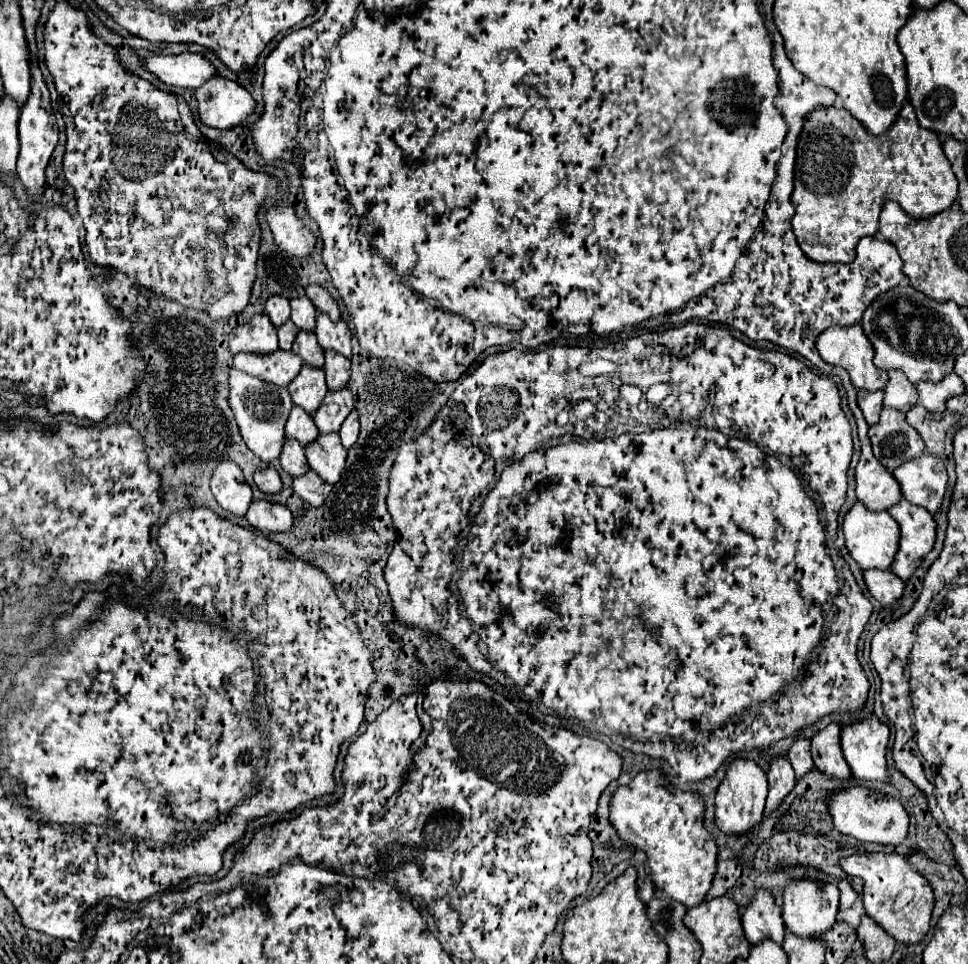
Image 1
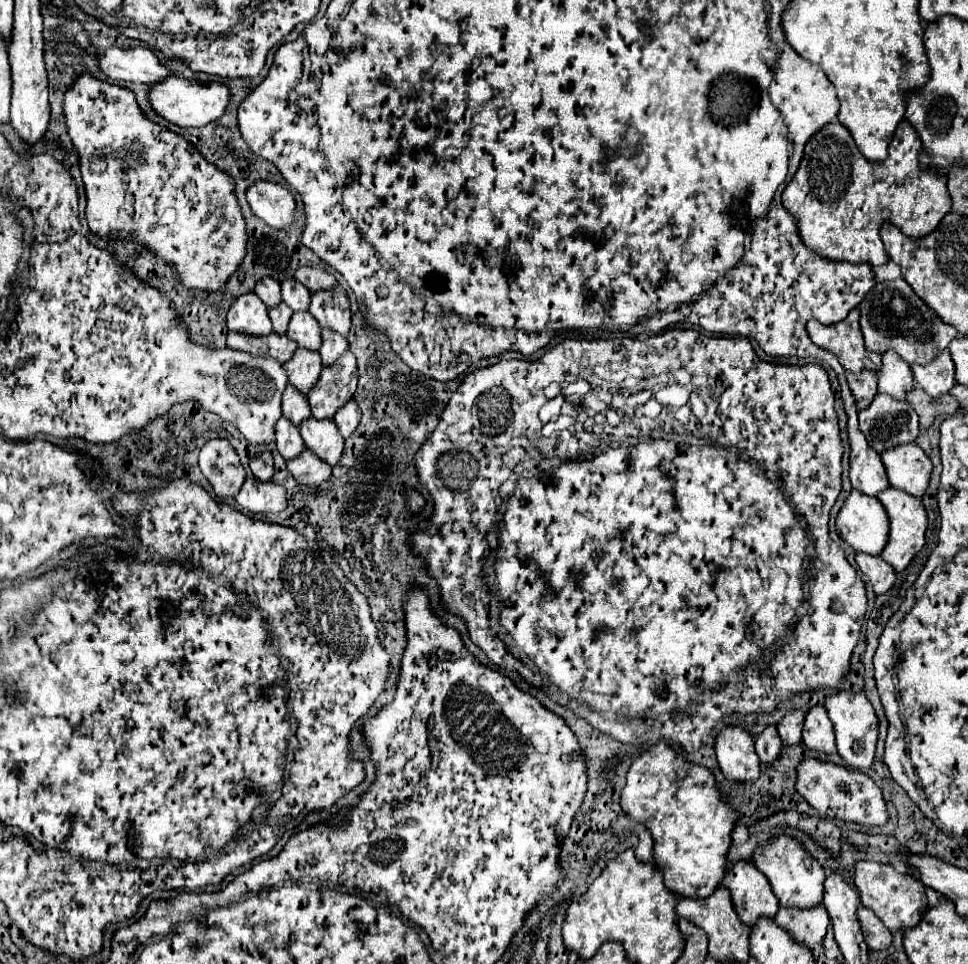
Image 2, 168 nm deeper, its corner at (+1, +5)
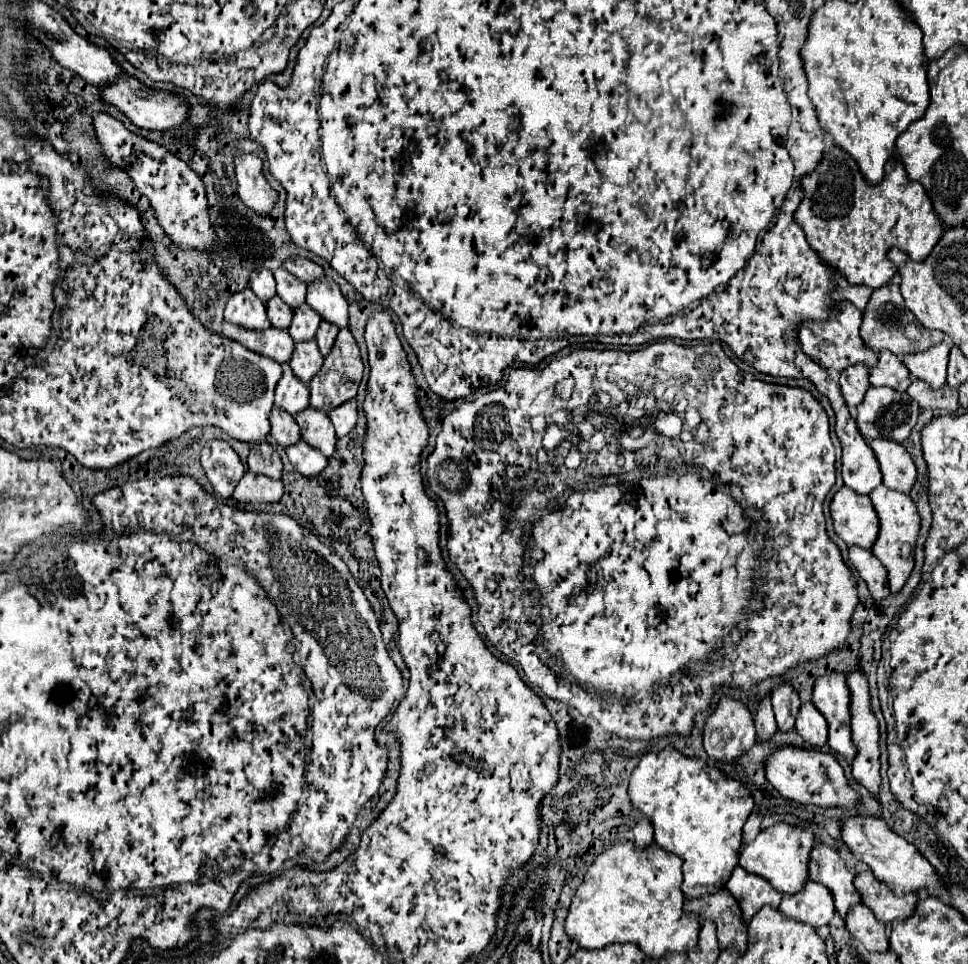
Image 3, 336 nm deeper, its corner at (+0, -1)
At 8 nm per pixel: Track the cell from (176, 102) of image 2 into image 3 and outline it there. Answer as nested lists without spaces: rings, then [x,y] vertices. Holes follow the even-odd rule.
[[[120,74],[116,80],[108,82],[100,90],[100,98],[106,104],[118,108],[126,118],[130,118],[130,122],[134,126],[146,128],[146,130],[168,130],[168,128],[180,126],[188,114],[188,106],[184,102],[180,102],[176,96],[172,96],[168,92],[152,92],[128,74]]]

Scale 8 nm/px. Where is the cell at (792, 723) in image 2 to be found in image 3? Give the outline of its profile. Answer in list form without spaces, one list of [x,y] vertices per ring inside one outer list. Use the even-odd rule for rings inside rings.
[[[784,682],[772,688],[772,708],[776,714],[776,724],[780,730],[794,730],[794,720],[800,708],[800,698],[798,692],[794,690],[792,684]]]

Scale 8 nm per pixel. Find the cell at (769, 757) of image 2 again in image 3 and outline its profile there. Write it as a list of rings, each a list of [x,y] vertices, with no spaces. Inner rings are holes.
[[[764,696],[758,702],[756,714],[754,714],[754,724],[756,724],[756,732],[758,732],[760,740],[768,740],[778,730],[776,720],[774,720],[774,712],[770,706],[770,696]]]

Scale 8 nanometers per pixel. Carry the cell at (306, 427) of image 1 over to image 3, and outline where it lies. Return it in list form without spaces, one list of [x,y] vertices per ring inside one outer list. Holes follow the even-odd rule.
[[[288,362],[282,364],[282,378],[276,384],[276,406],[286,410],[288,414],[298,414],[300,410],[308,408],[308,386],[300,382],[294,374]]]

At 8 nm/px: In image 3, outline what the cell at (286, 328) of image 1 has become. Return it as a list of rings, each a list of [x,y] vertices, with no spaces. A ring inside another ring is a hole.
[[[278,296],[270,298],[270,302],[266,302],[266,310],[268,310],[268,318],[272,322],[272,326],[276,328],[288,328],[292,322],[292,308],[282,302]]]

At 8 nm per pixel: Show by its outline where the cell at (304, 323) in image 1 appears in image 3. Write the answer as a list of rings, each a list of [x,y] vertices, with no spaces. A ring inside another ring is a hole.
[[[280,268],[274,270],[274,278],[276,278],[276,294],[290,306],[290,308],[298,308],[304,304],[306,300],[306,284],[300,282],[294,274],[288,274],[288,270]]]

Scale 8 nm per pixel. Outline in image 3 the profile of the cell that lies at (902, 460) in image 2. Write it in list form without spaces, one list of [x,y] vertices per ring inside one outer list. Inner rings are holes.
[[[882,438],[868,440],[868,446],[876,454],[884,486],[908,494],[916,482],[916,466],[906,448],[898,442],[888,442]]]

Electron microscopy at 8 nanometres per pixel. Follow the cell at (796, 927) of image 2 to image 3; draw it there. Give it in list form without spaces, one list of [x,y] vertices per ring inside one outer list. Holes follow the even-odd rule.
[[[808,880],[808,886],[804,886],[804,892],[792,894],[792,898],[782,898],[778,910],[784,916],[810,924],[814,928],[826,926],[834,916],[832,894],[828,894],[824,886],[812,880]]]

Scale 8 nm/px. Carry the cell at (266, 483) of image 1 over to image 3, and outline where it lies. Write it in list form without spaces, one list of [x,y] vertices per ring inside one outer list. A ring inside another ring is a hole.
[[[260,442],[260,444],[252,446],[252,450],[248,454],[248,468],[254,474],[264,474],[264,476],[270,476],[274,480],[282,478],[280,454],[268,442]]]

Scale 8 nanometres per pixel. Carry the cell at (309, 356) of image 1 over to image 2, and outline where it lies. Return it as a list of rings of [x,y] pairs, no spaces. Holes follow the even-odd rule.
[[[295,312],[293,314],[289,328],[287,328],[287,336],[291,340],[295,340],[299,344],[299,348],[319,350],[321,328],[319,328],[319,324],[315,324],[315,318],[309,312]]]

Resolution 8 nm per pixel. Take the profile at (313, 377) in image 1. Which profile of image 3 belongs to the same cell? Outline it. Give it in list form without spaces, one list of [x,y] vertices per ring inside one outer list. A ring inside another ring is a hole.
[[[298,342],[294,348],[294,354],[290,358],[290,366],[294,370],[294,374],[308,384],[312,380],[312,376],[322,368],[322,360],[324,356],[320,354],[316,342]]]

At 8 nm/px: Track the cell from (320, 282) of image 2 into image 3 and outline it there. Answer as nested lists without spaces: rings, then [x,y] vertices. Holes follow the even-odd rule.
[[[302,256],[288,258],[288,260],[284,262],[284,268],[286,268],[288,272],[292,272],[296,278],[300,278],[302,282],[306,282],[306,284],[312,282],[312,280],[316,280],[316,278],[320,278],[320,276],[324,276],[322,266],[314,264],[314,262],[308,260],[308,258],[302,258]]]

